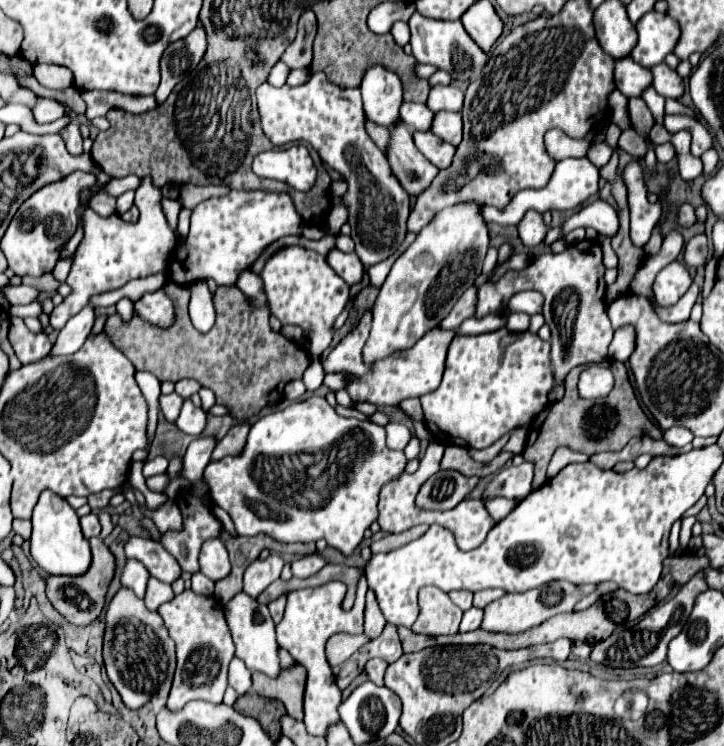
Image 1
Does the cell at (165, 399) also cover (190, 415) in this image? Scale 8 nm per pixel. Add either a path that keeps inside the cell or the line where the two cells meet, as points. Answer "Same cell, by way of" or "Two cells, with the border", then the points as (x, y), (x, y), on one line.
Two cells, with the border (174, 423), (176, 421), (176, 418), (179, 416), (180, 408), (182, 407), (184, 400)

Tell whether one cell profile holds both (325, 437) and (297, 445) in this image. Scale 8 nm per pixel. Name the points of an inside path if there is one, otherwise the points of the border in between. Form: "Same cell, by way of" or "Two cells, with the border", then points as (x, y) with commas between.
Same cell, by way of (312, 446)

